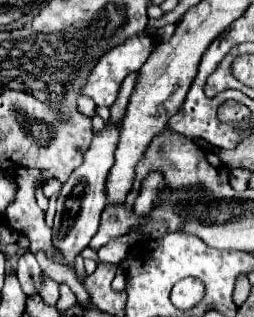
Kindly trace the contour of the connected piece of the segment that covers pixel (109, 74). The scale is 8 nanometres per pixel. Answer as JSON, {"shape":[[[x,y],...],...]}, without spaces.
{"shape":[[[143,30],[141,34],[135,34],[133,38],[127,38],[121,46],[115,46],[113,50],[109,50],[107,54],[103,54],[99,60],[97,60],[97,66],[93,66],[93,70],[89,72],[89,78],[85,82],[85,86],[81,88],[81,94],[93,98],[93,102],[97,106],[107,106],[111,108],[117,100],[117,94],[119,94],[119,88],[121,88],[121,82],[131,74],[131,72],[137,72],[149,58],[149,54],[153,52],[155,48],[155,38],[149,36],[147,30]]]}

